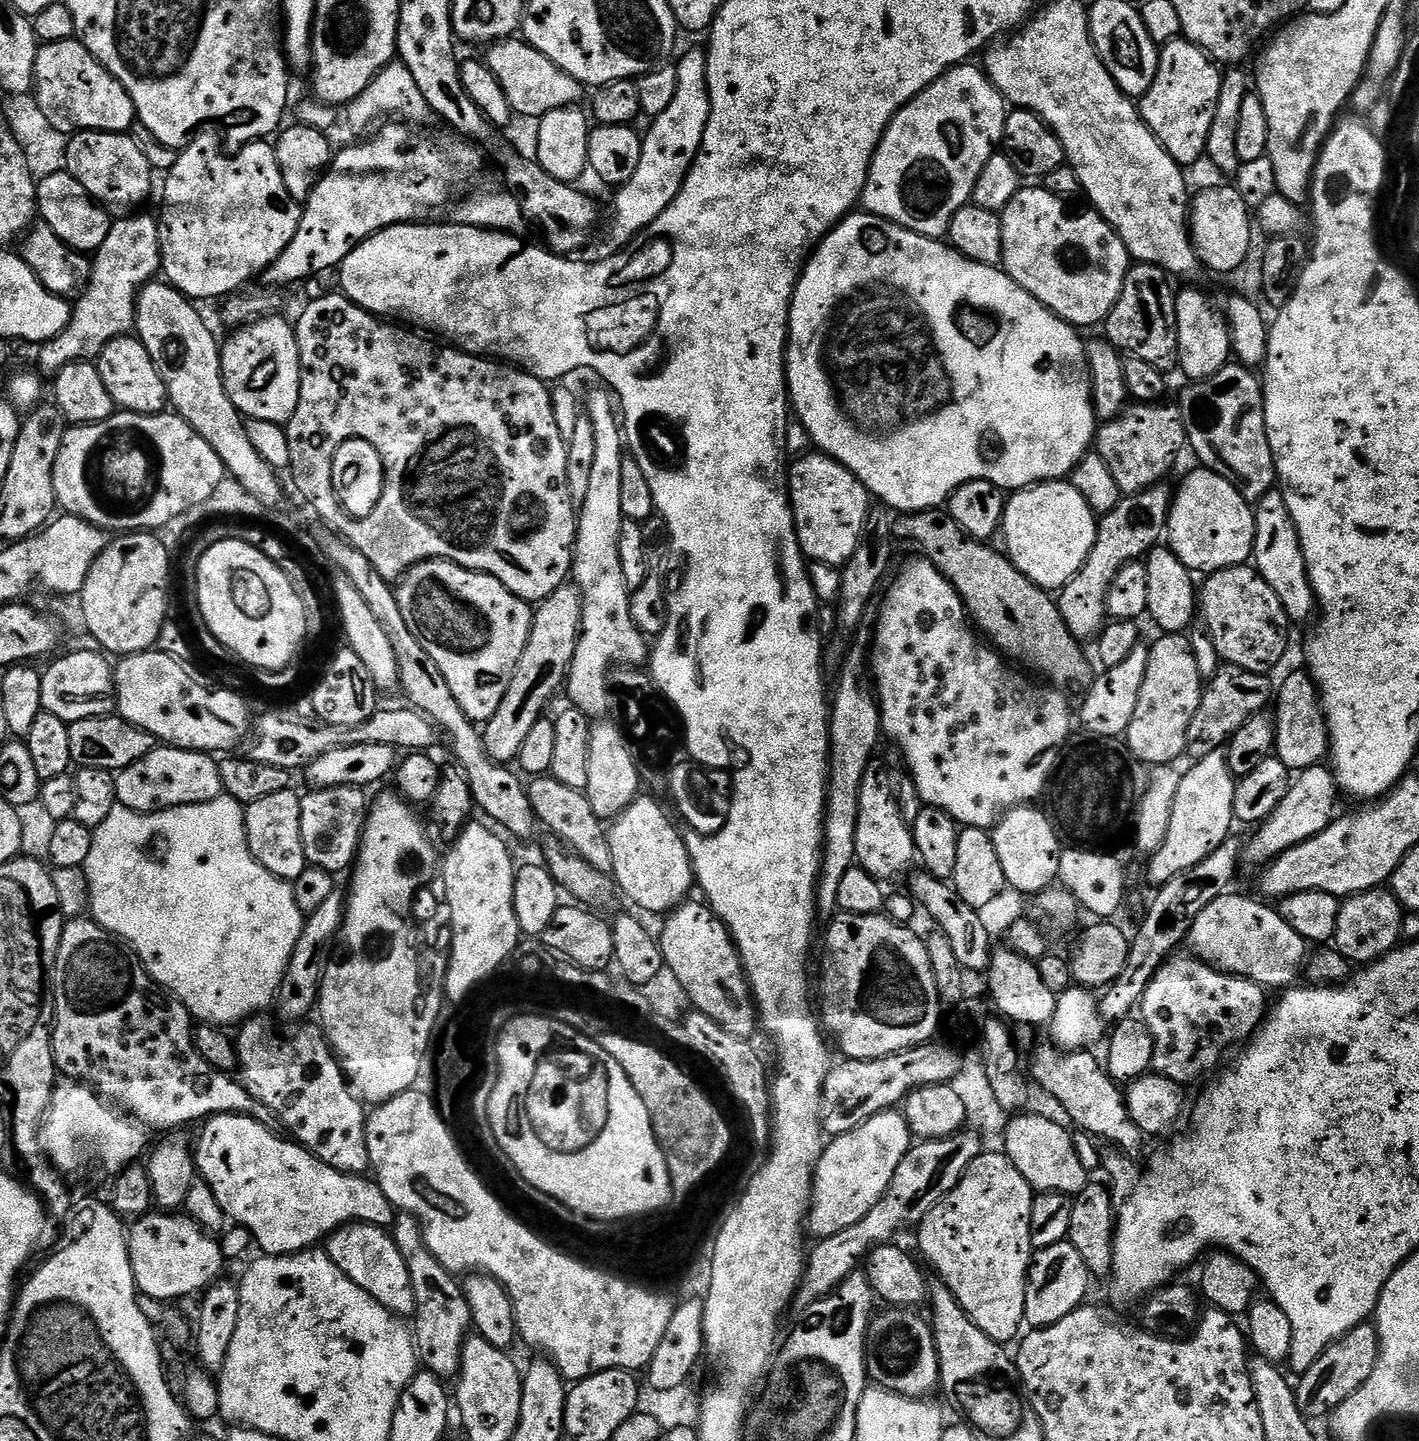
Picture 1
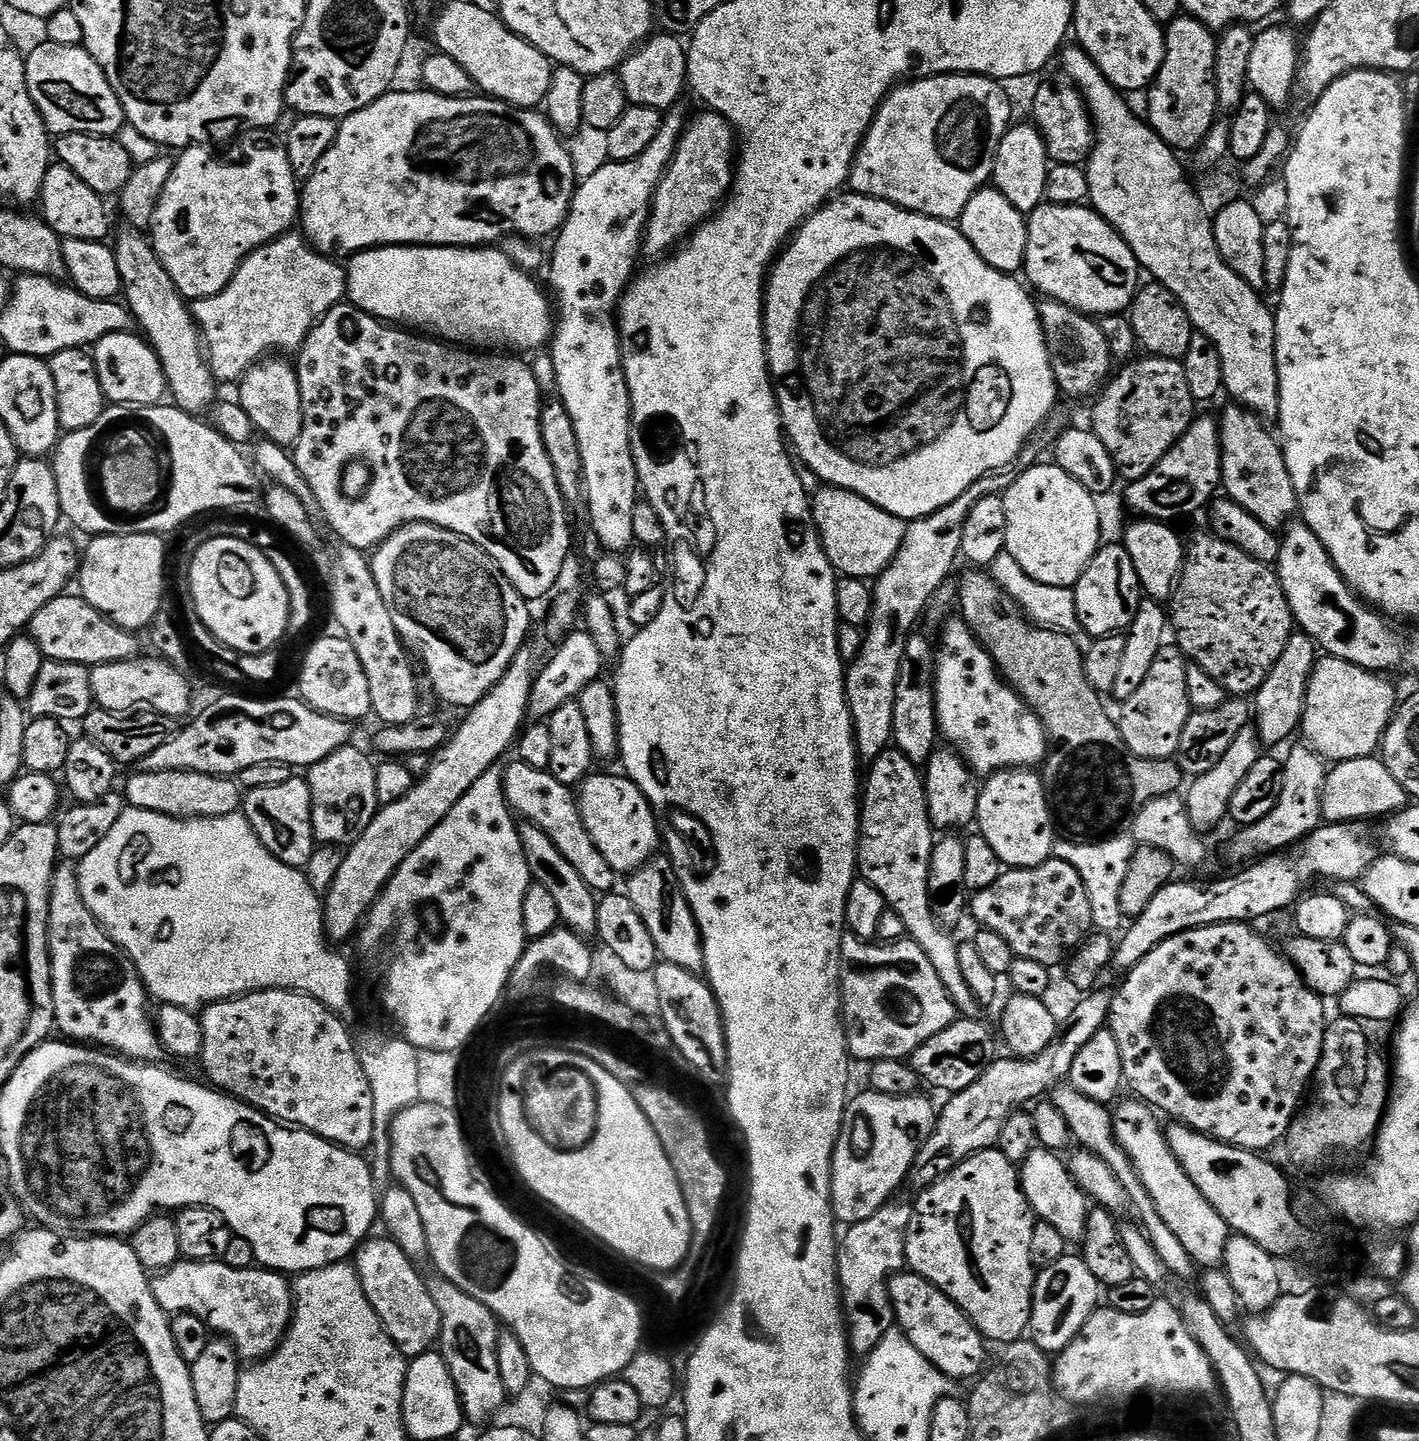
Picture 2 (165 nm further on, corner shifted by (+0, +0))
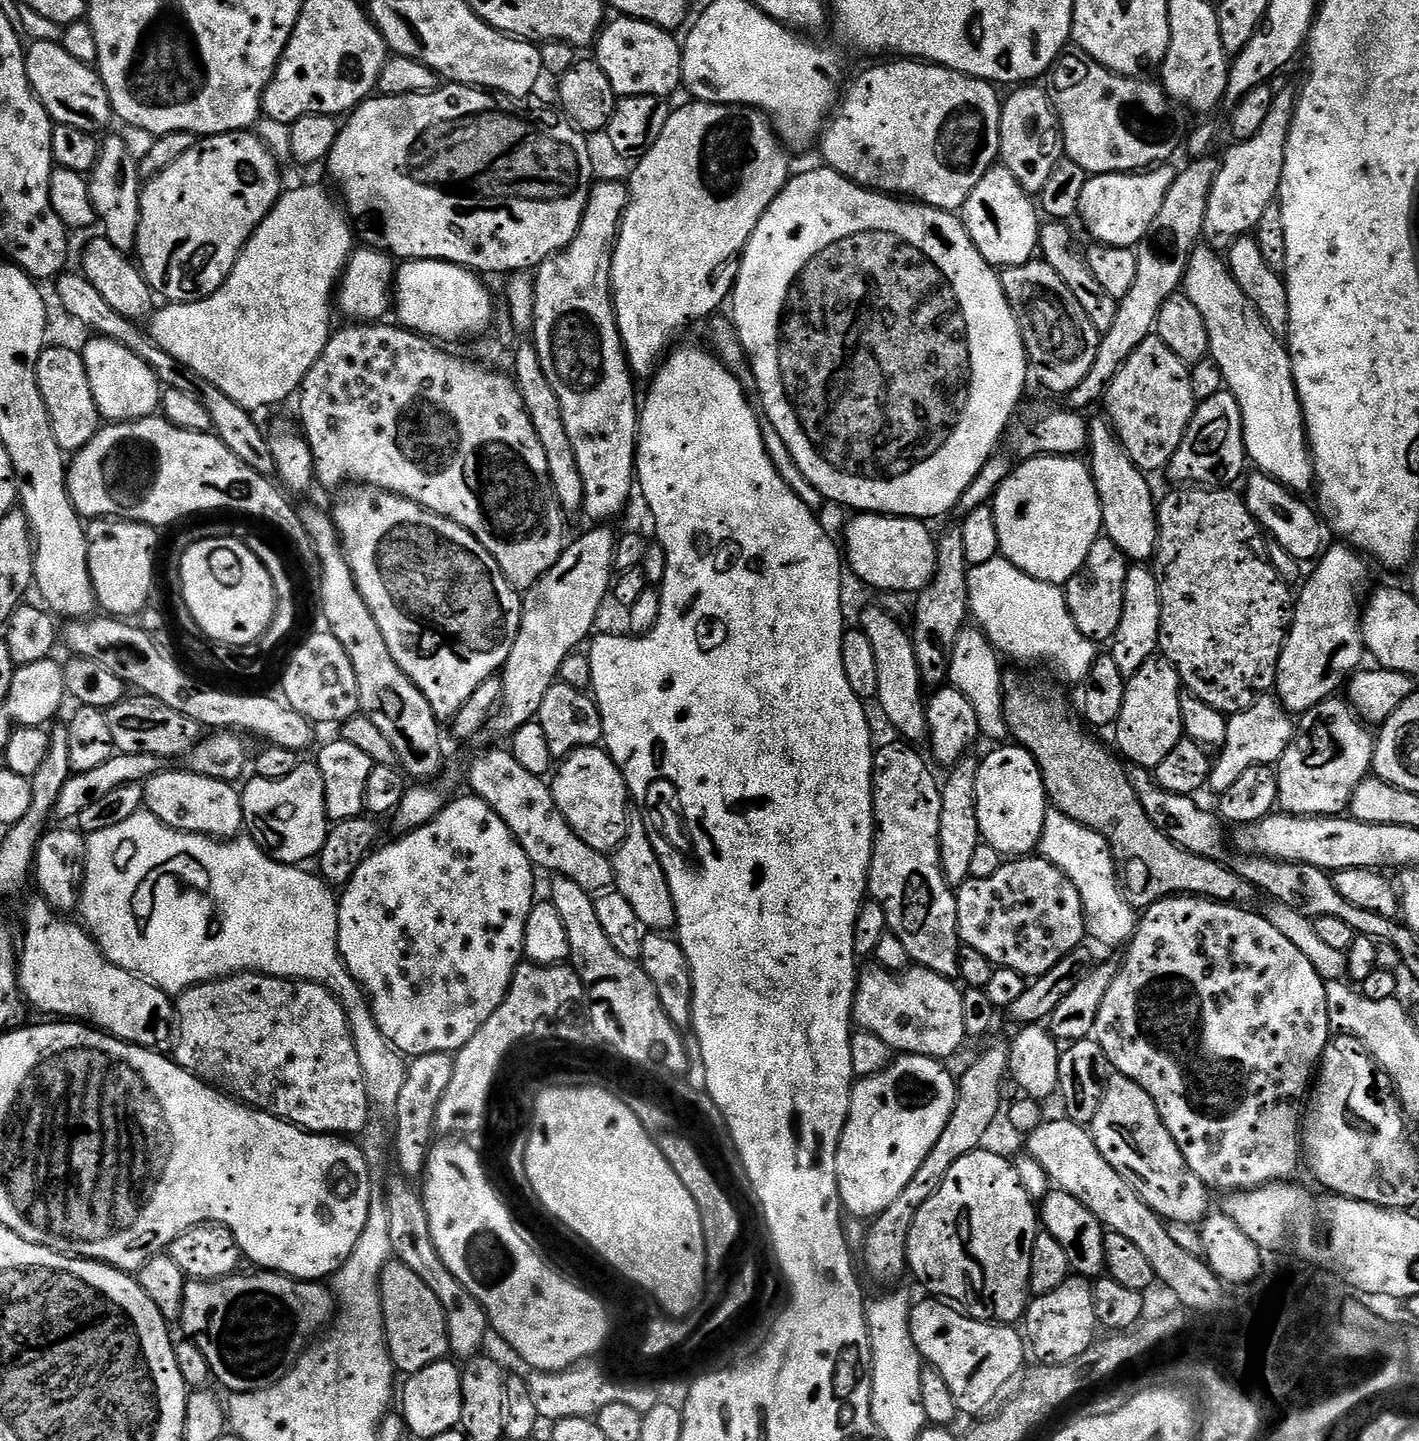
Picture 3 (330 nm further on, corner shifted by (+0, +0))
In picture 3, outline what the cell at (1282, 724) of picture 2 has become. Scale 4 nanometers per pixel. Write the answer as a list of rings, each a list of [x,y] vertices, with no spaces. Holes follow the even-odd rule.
[[[1336,542],[1331,548],[1332,545],[1319,557],[1308,585],[1295,597],[1292,624],[1276,667],[1274,692],[1289,714],[1306,713],[1324,700],[1335,697],[1339,693],[1336,691],[1345,687],[1349,677],[1366,660],[1360,633],[1362,604],[1356,601],[1356,591],[1368,580],[1369,561],[1355,548],[1343,543]]]

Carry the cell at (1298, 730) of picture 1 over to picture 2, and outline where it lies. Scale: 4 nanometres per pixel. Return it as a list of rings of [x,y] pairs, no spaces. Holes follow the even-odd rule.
[[[1321,655],[1308,676],[1304,713],[1299,726],[1302,736],[1304,732],[1303,743],[1328,762],[1376,756],[1384,739],[1384,732],[1388,729],[1388,723],[1398,707],[1396,688],[1388,680],[1391,679],[1368,672],[1362,666],[1354,666],[1342,658]]]

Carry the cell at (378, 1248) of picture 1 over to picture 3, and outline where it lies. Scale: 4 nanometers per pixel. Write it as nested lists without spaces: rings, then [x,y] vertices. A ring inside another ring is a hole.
[[[395,1258],[389,1260],[382,1270],[380,1293],[388,1353],[397,1373],[411,1374],[426,1370],[426,1366],[449,1355],[446,1314],[442,1310],[442,1302],[438,1302],[434,1290],[430,1290],[430,1286],[426,1286],[426,1282],[422,1282],[422,1278],[410,1270],[410,1266]]]

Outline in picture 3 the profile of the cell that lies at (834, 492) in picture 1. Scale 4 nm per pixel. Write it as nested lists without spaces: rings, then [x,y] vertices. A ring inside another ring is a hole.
[[[862,512],[853,515],[847,521],[842,533],[842,552],[846,564],[852,567],[852,572],[864,584],[877,588],[880,592],[912,592],[919,594],[936,574],[936,540],[934,532],[927,528],[920,518],[907,516],[886,516],[879,512]]]

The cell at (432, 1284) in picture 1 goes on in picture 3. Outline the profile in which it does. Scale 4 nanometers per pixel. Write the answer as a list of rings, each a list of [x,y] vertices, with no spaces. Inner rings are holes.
[[[449,1053],[422,1054],[409,1063],[406,1083],[398,1094],[398,1102],[394,1109],[396,1116],[396,1144],[394,1140],[394,1164],[397,1164],[399,1175],[413,1182],[424,1175],[424,1167],[428,1154],[432,1151],[436,1131],[436,1115],[438,1104],[442,1102],[442,1094],[450,1086],[450,1078],[454,1075],[454,1059]]]

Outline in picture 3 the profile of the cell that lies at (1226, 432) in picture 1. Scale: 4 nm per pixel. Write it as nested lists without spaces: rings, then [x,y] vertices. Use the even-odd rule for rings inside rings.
[[[1256,470],[1253,473],[1252,477],[1250,477],[1251,475],[1247,477],[1248,485],[1242,488],[1242,495],[1250,514],[1256,519],[1256,523],[1267,535],[1268,532],[1272,535],[1271,539],[1274,543],[1282,546],[1282,550],[1286,550],[1286,554],[1290,554],[1290,558],[1301,562],[1312,559],[1315,561],[1326,548],[1326,543],[1324,544],[1326,528],[1317,509],[1309,501],[1308,505],[1304,498],[1301,498],[1292,489],[1287,488],[1284,484],[1279,484],[1274,478],[1270,478],[1265,472]]]

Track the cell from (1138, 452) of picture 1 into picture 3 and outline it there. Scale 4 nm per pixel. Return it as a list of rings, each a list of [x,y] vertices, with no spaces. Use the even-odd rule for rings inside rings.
[[[1153,334],[1146,338],[1146,342],[1142,342],[1142,346],[1134,350],[1134,354],[1130,354],[1130,358],[1126,358],[1122,370],[1118,370],[1104,394],[1102,408],[1108,411],[1106,419],[1116,431],[1126,454],[1130,454],[1130,458],[1140,467],[1141,472],[1153,474],[1152,472],[1158,471],[1159,468],[1160,471],[1167,469],[1170,458],[1174,458],[1182,438],[1188,432],[1197,403],[1189,365],[1181,362],[1178,354],[1174,354],[1174,350],[1166,346],[1166,342],[1162,342],[1159,336]]]

